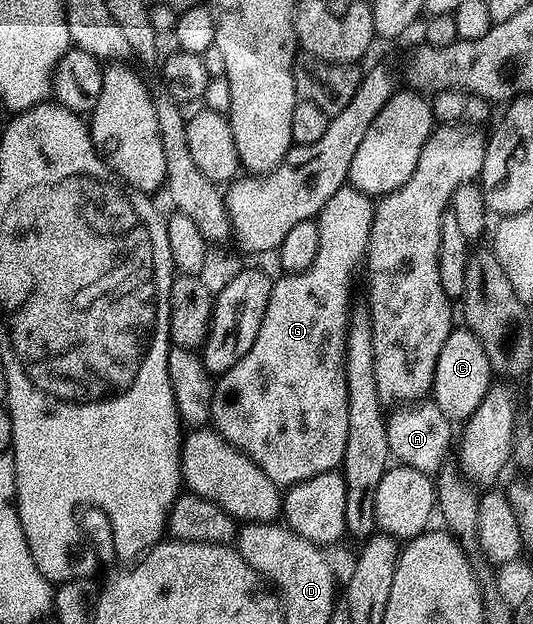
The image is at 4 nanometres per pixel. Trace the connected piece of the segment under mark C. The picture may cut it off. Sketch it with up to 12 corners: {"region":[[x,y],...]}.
{"region":[[466,328],[438,352],[431,401],[467,422],[493,385],[492,365]]}

